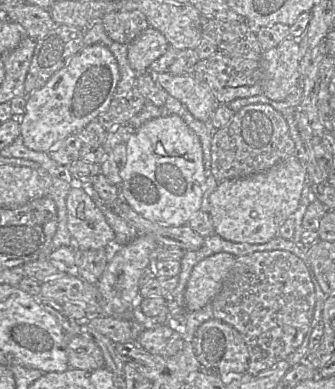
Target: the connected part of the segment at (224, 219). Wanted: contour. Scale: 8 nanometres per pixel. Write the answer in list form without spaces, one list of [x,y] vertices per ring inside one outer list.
[[[293,154],[261,172],[217,184],[209,198],[214,231],[225,240],[263,244],[278,235],[279,227],[297,210],[307,173]]]

